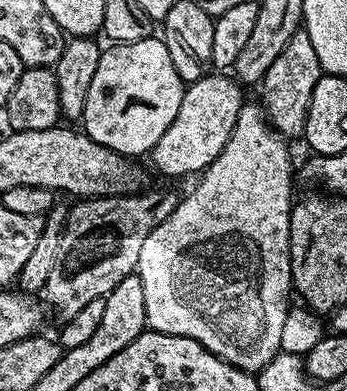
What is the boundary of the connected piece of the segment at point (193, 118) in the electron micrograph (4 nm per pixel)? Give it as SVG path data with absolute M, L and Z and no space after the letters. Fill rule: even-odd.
M214 71L198 81L189 82L182 94L176 119L172 119L168 131L160 135L160 139L150 150L149 160L154 160L155 167L166 177L201 174L220 155L220 151L224 151L244 104L242 93L243 86L233 76L222 71Z

